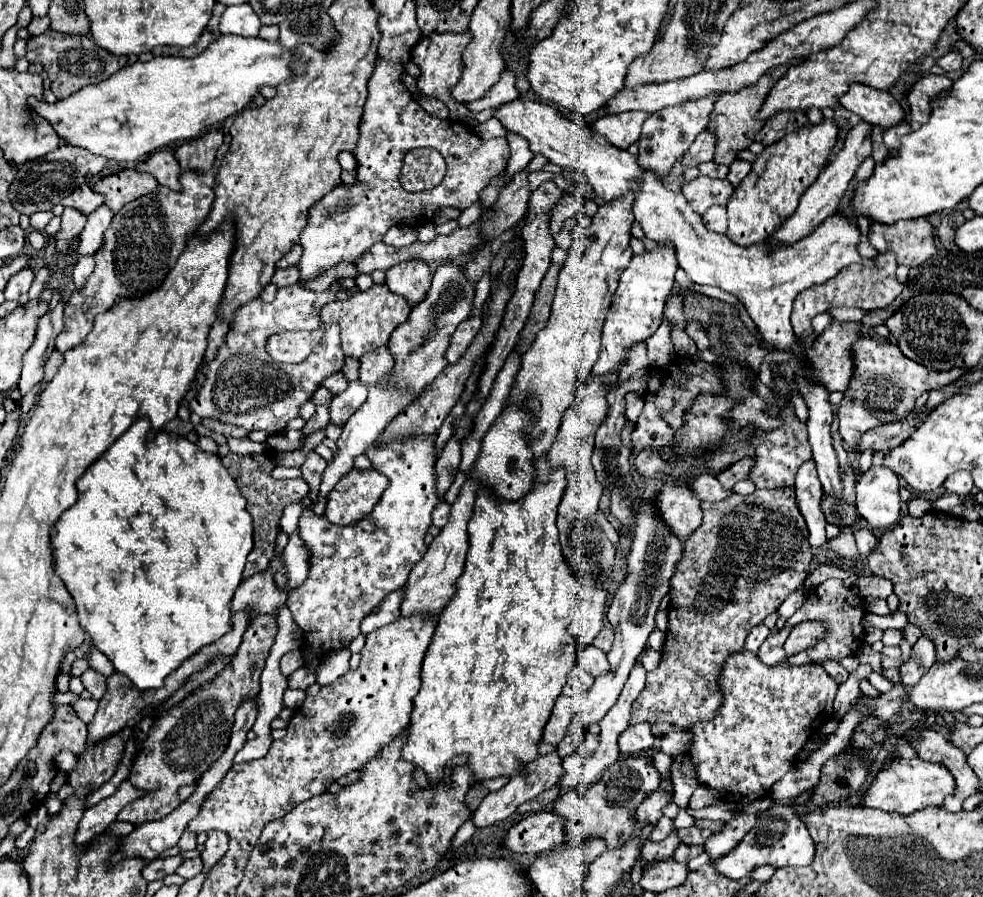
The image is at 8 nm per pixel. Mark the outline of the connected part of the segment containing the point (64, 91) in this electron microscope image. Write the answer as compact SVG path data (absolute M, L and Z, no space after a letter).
M47 30L39 36L29 38L25 58L31 62L43 64L43 68L51 80L51 90L59 100L67 98L69 94L81 90L89 84L99 84L99 82L111 78L127 62L127 56L115 56L115 54L95 46L95 42L87 36L67 36L67 34L59 34L53 30Z

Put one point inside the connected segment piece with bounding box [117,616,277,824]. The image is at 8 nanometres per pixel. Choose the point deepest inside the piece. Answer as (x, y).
(192, 735)

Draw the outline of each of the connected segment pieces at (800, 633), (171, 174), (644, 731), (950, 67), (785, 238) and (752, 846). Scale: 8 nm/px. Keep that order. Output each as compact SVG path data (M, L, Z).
M801 622L793 626L785 642L786 656L791 657L803 650L809 650L811 646L815 646L815 642L819 642L819 638L823 638L823 634L827 634L827 628L823 626L823 622Z
M167 150L153 152L149 158L139 162L135 166L135 170L151 174L161 186L167 186L171 190L179 190L181 188L181 184L179 184L179 172L181 172L179 170L179 162Z
M635 724L629 726L621 736L619 736L619 750L625 756L635 756L641 754L643 750L653 748L655 736L651 734L651 726L647 724Z
M949 52L945 54L943 58L937 60L937 64L945 70L945 72L955 72L961 68L961 62L963 62L963 56L959 52Z
M859 122L859 124L847 134L843 150L823 168L823 172L819 174L819 178L807 188L807 192L801 196L801 202L799 202L795 214L781 224L781 228L771 236L771 242L779 242L779 244L797 242L797 240L801 240L803 236L811 234L811 230L815 230L815 226L819 226L827 216L835 214L835 210L837 210L837 206L839 206L839 202L841 202L841 198L843 198L843 194L845 194L845 190L847 190L851 178L855 176L857 166L861 166L861 162L863 162L867 156L871 156L871 152L873 152L873 150L871 150L871 124Z
M815 788L799 794L793 804L785 804L785 802L775 804L773 802L771 808L759 816L757 824L749 830L749 834L743 838L743 842L735 850L731 850L727 856L723 856L719 860L713 860L715 870L727 878L739 880L763 864L771 864L775 868L811 864L811 858L815 858L815 844L811 842L811 836L807 834L807 826L803 826L803 822L801 822L801 808L811 798L813 790Z

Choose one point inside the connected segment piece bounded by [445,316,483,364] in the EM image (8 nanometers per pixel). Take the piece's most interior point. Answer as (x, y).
(463, 336)

